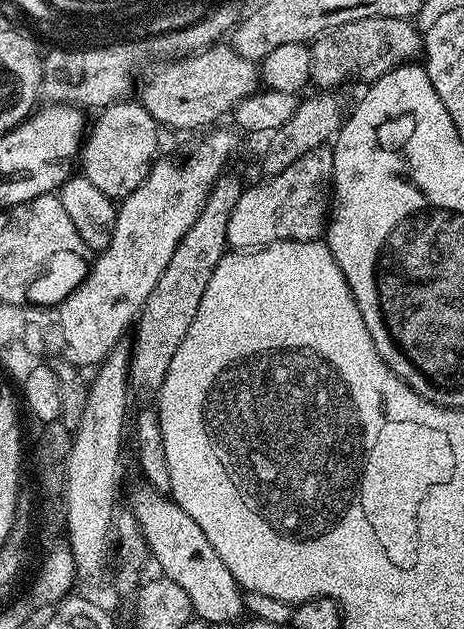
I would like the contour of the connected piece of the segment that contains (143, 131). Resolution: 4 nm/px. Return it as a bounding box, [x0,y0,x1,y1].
[81,100,159,201]

